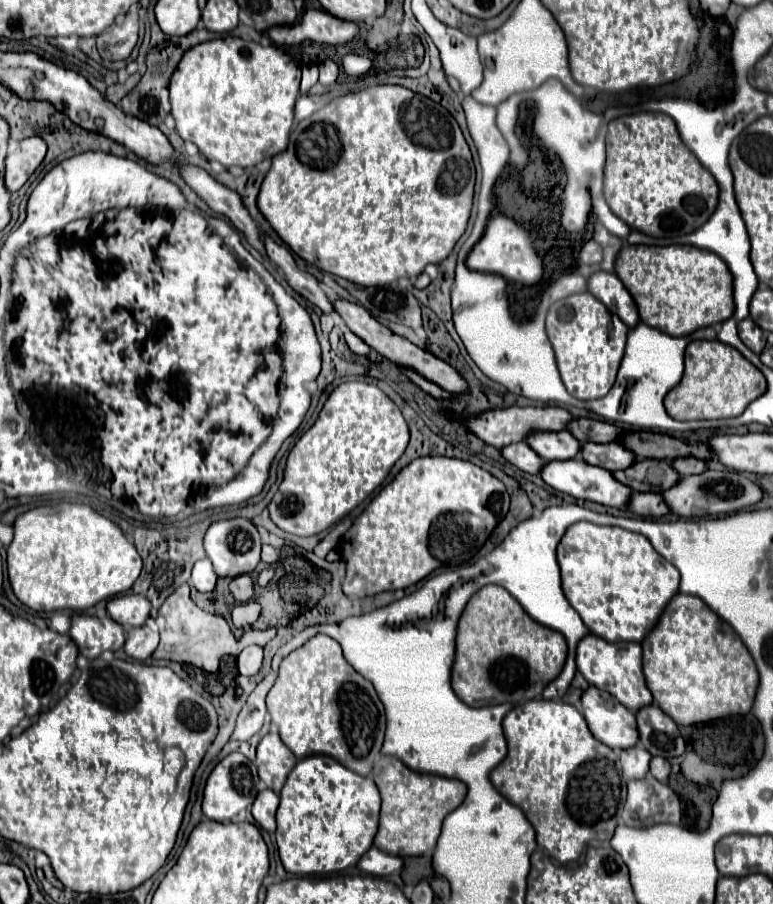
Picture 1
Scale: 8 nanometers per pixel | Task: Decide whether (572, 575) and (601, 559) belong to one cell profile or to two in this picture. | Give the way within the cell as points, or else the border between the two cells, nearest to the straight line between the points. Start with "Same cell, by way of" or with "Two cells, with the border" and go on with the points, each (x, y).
Same cell, by way of (586, 571)

